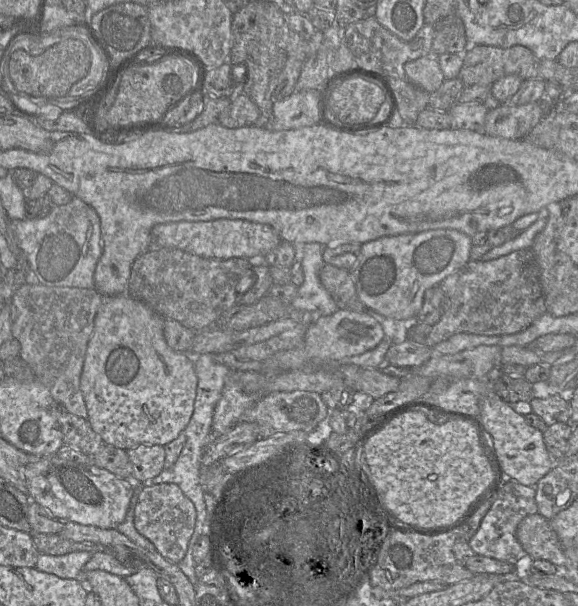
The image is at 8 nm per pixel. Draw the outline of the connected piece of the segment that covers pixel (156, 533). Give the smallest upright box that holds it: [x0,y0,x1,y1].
[134,483,196,564]

